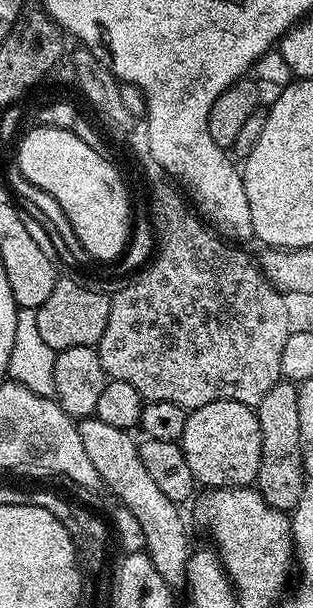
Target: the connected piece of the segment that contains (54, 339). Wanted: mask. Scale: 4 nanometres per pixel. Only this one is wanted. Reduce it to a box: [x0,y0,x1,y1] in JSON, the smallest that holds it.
[36,275,110,351]

